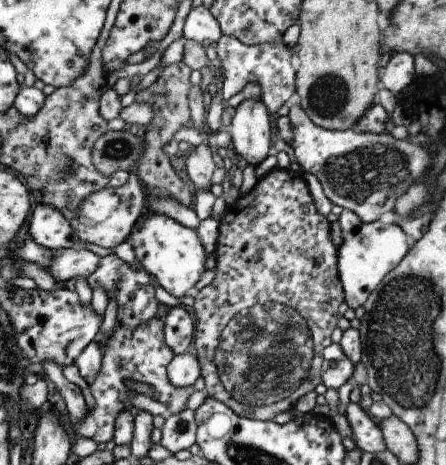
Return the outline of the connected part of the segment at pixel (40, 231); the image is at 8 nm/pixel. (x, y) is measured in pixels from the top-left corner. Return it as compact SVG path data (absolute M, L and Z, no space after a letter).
M38 204L30 216L29 234L37 244L50 251L80 246L72 226L59 210L46 204Z

